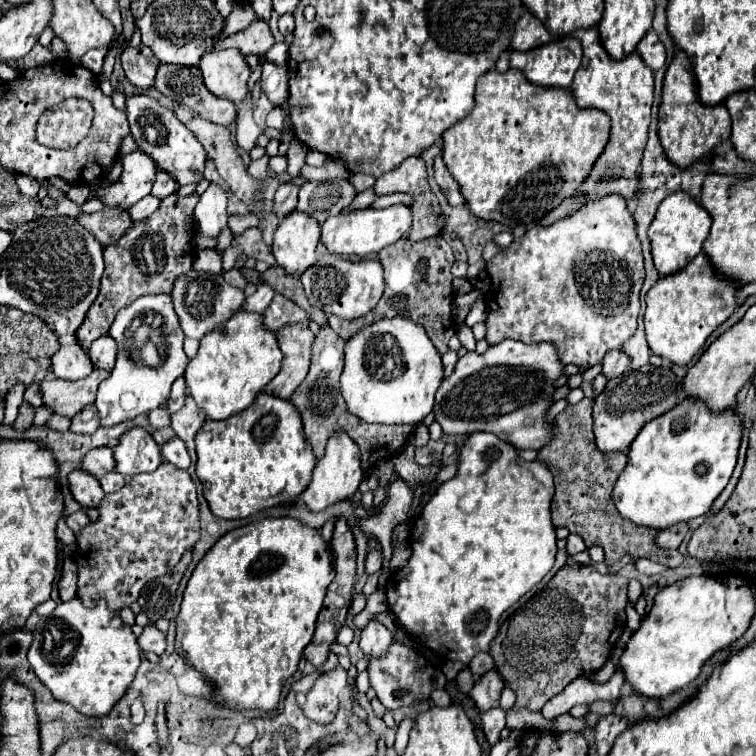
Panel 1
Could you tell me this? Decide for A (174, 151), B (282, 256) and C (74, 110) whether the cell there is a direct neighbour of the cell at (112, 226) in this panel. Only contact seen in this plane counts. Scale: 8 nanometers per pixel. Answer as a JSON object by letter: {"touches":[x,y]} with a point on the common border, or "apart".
{"A":"apart","B":"apart","C":"apart"}

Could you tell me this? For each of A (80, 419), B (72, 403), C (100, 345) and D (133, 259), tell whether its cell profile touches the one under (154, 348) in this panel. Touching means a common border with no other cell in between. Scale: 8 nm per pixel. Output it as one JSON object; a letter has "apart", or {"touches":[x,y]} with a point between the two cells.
{"A":{"touches":[98,413]},"B":{"touches":[98,386]},"C":{"touches":[115,346]},"D":{"touches":[134,301]}}

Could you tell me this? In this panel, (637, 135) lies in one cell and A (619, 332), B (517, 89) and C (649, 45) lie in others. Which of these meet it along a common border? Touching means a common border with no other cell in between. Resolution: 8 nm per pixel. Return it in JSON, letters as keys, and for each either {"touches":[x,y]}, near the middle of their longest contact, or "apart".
{"A":{"touches":[611,194]},"B":{"touches":[608,138]},"C":{"touches":[643,61]}}

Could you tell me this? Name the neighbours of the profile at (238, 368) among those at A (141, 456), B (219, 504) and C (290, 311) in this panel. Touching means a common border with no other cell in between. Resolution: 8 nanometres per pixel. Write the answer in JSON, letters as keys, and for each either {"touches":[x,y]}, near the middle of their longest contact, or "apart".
{"A":"apart","B":{"touches":[237,411]},"C":{"touches":[266,326]}}

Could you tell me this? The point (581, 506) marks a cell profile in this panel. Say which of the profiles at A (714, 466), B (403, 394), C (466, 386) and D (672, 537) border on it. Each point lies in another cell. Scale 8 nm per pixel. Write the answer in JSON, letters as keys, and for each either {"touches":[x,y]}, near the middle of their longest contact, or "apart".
{"A":{"touches":[616,506]},"B":"apart","C":{"touches":[551,435]},"D":{"touches":[661,547]}}

